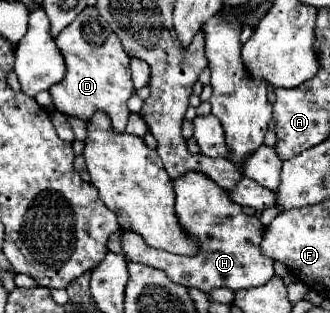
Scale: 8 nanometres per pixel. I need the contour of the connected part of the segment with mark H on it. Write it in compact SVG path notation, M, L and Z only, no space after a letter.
M191 171L173 181L177 203L175 211L179 217L181 227L199 237L201 249L193 257L179 257L161 249L151 249L143 243L143 239L135 233L123 233L121 245L125 251L125 257L129 261L139 261L143 265L161 269L167 273L167 277L179 285L185 287L197 287L201 291L211 291L217 287L227 287L233 291L239 289L251 289L265 285L271 277L275 277L273 261L261 253L261 237L263 237L263 225L257 217L247 217L239 205L235 205L219 185L213 181L207 181L203 173Z

